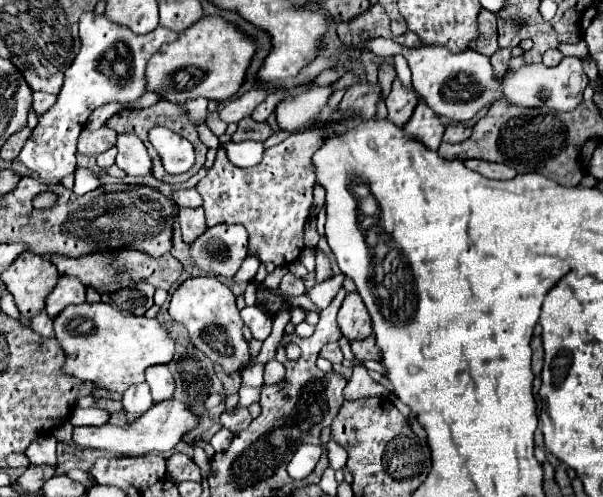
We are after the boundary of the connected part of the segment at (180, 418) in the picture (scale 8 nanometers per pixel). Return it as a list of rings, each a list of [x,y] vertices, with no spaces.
[[[166,399],[162,403],[154,403],[138,421],[132,425],[100,425],[100,427],[74,427],[74,443],[78,447],[88,447],[88,449],[106,449],[112,453],[126,453],[126,455],[146,455],[146,453],[164,453],[172,451],[182,437],[198,427],[200,417],[182,401],[176,399]]]

